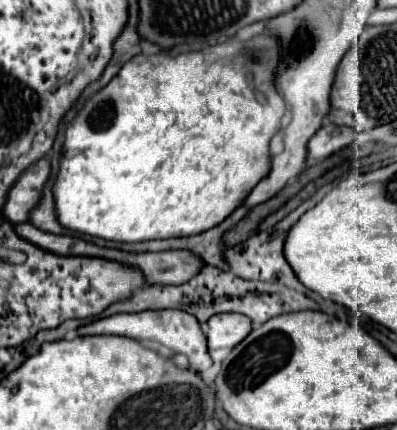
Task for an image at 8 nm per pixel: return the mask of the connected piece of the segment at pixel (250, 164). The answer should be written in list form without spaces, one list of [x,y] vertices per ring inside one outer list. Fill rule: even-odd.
[[[257,35],[249,41],[229,39],[221,45],[207,47],[205,51],[181,53],[177,57],[167,57],[159,53],[153,57],[137,55],[129,59],[103,89],[99,89],[95,95],[89,97],[85,107],[65,127],[63,155],[59,161],[57,181],[53,185],[57,221],[69,231],[99,237],[105,241],[121,241],[121,243],[187,237],[219,225],[245,201],[245,197],[249,195],[249,189],[253,189],[253,185],[257,185],[257,181],[261,181],[261,177],[269,173],[269,139],[281,129],[281,119],[287,111],[287,103],[273,89],[273,69],[277,67],[277,63],[279,63],[279,45],[275,37],[269,37],[269,35]]]

